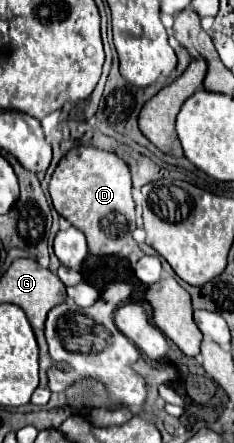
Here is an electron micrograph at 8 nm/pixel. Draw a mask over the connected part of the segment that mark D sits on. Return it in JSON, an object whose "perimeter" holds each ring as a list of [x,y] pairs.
{"perimeter":[[[77,146],[69,150],[51,176],[49,194],[55,210],[85,234],[91,254],[119,254],[121,248],[131,242],[131,228],[135,220],[131,174],[117,154],[93,146]]]}

